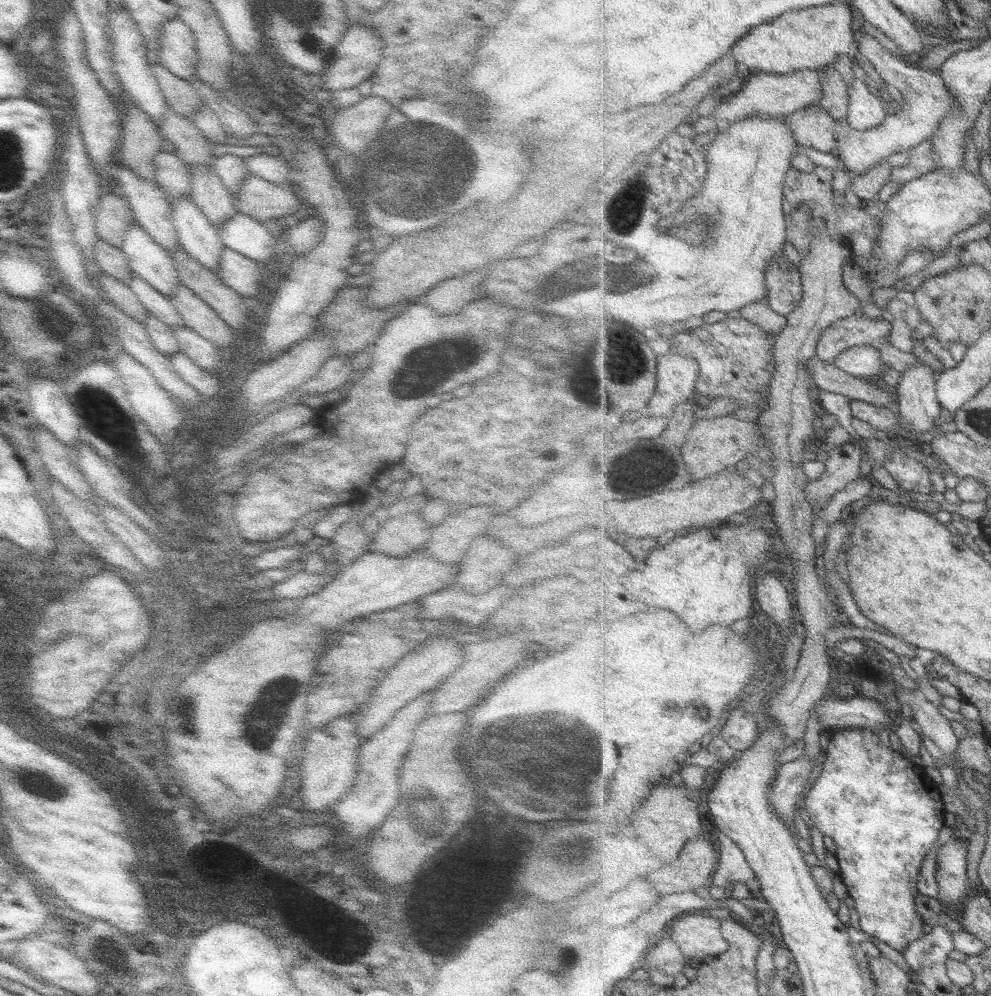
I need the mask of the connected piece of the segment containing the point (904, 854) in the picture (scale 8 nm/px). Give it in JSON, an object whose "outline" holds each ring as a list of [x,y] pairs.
{"outline":[[[846,729],[843,731],[836,731],[827,752],[828,758],[826,758],[823,764],[821,775],[817,778],[816,784],[806,792],[805,808],[808,810],[813,820],[812,827],[822,833],[822,836],[825,835],[832,839],[836,838],[834,842],[837,844],[836,857],[840,862],[840,876],[846,884],[849,894],[855,901],[857,911],[861,914],[860,929],[904,954],[906,949],[913,942],[927,935],[926,930],[924,930],[924,927],[927,925],[924,923],[924,919],[922,915],[920,915],[920,912],[918,912],[918,902],[916,902],[916,900],[918,900],[918,894],[920,894],[918,882],[920,882],[920,872],[922,872],[922,866],[924,866],[928,854],[932,852],[932,848],[936,846],[936,842],[938,842],[940,836],[942,836],[942,830],[946,827],[946,816],[944,815],[944,806],[946,806],[946,804],[944,804],[944,800],[942,799],[943,792],[941,791],[941,787],[934,783],[934,780],[926,774],[925,765],[918,766],[918,764],[915,764],[912,760],[904,758],[901,751],[896,752],[894,748],[886,746],[886,744],[882,742],[882,738],[880,738],[874,730]]]}

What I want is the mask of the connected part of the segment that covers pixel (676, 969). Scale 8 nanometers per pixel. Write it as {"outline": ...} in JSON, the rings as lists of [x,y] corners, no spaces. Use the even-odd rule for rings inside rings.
{"outline":[[[672,937],[665,938],[652,950],[648,950],[647,965],[644,974],[650,968],[657,968],[671,976],[684,972],[684,968],[691,964],[690,958],[684,954],[680,943]]]}

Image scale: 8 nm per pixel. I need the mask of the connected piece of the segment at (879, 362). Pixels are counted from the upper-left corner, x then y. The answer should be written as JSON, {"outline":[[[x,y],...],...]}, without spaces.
{"outline":[[[858,346],[842,353],[835,362],[838,368],[854,376],[866,379],[866,376],[875,380],[875,376],[885,368],[880,350],[874,346]]]}

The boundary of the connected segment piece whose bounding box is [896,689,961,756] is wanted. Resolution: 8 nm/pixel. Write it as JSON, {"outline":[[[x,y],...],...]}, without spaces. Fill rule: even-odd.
{"outline":[[[896,690],[896,695],[904,707],[913,710],[915,725],[925,737],[929,737],[946,756],[957,753],[960,738],[952,726],[952,720],[946,718],[940,708],[922,696],[920,691]]]}

